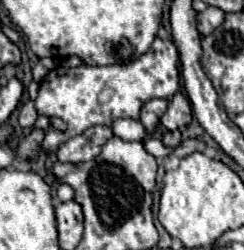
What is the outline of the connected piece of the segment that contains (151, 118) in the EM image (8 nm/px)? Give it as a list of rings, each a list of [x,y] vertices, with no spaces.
[[[154,98],[154,100],[150,100],[150,102],[146,102],[142,106],[142,110],[140,110],[140,122],[146,126],[148,132],[156,130],[160,116],[166,112],[166,106],[168,106],[166,98]]]

